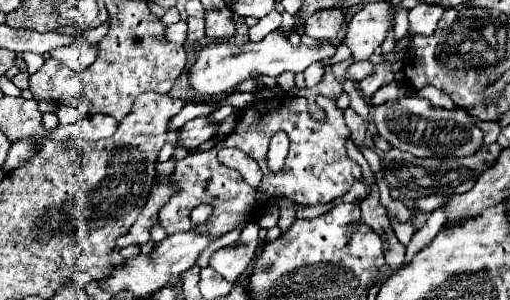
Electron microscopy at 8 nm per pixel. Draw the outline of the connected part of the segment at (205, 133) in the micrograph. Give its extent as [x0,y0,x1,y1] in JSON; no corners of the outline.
[178,118,218,150]

